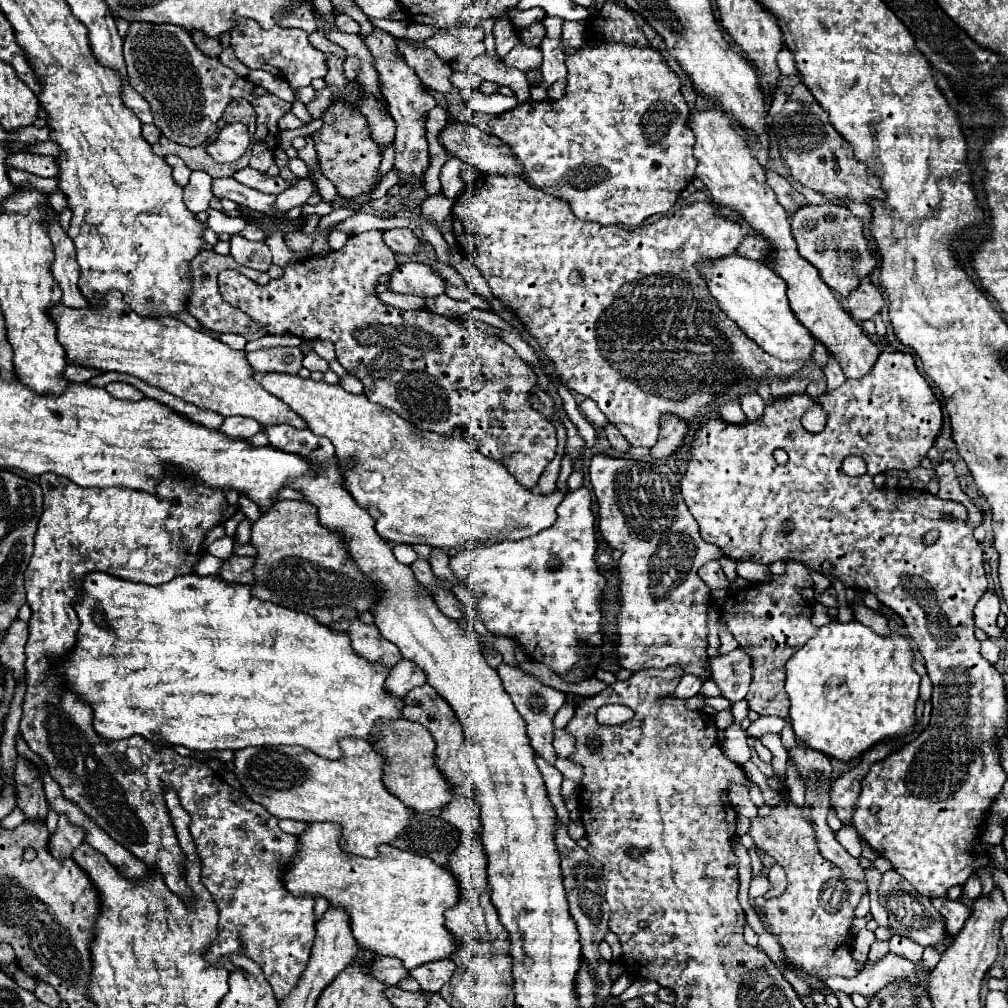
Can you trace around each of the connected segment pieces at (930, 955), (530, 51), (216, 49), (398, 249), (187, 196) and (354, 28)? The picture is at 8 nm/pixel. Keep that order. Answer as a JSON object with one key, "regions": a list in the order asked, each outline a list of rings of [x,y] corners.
{"regions":[[[[927,947],[923,951],[923,967],[925,969],[933,969],[939,963],[939,959],[941,959],[941,953],[935,947]]],[[[517,41],[517,45],[509,51],[509,55],[503,59],[507,67],[521,69],[523,73],[539,69],[543,63],[543,53],[541,47],[527,47],[523,41]]],[[[191,31],[191,35],[193,35],[195,45],[197,45],[203,53],[207,53],[207,55],[211,55],[211,57],[219,57],[219,53],[221,53],[221,49],[223,49],[219,37],[203,37],[203,33],[199,33],[199,31]]],[[[389,229],[383,233],[383,239],[399,255],[415,255],[421,249],[421,241],[411,229]]],[[[193,171],[191,181],[183,189],[183,203],[189,211],[199,213],[209,209],[209,201],[213,199],[211,193],[211,175],[203,171]]],[[[337,15],[335,25],[337,25],[337,29],[343,31],[343,33],[359,33],[359,25],[357,25],[357,21],[351,19],[349,15]]]]}

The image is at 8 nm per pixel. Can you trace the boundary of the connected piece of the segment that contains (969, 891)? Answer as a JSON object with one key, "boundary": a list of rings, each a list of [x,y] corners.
{"boundary":[[[973,875],[969,877],[969,881],[963,885],[963,893],[967,899],[977,899],[981,895],[981,877],[979,875]]]}

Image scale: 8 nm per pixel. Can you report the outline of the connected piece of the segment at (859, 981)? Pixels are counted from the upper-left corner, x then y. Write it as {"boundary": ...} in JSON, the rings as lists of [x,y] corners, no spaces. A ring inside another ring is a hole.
{"boundary":[[[887,953],[875,963],[865,963],[865,969],[863,973],[859,973],[859,977],[853,979],[831,977],[827,979],[827,987],[831,991],[841,991],[847,995],[861,993],[863,997],[871,997],[873,993],[879,991],[879,985],[887,985],[895,979],[909,979],[915,983],[917,981],[915,965],[901,955]]]}

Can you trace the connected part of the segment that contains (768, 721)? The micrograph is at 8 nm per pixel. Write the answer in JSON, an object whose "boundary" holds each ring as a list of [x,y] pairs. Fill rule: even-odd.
{"boundary":[[[759,717],[755,723],[749,725],[747,735],[759,737],[763,733],[781,733],[783,725],[785,725],[785,719],[781,719],[781,717]]]}

